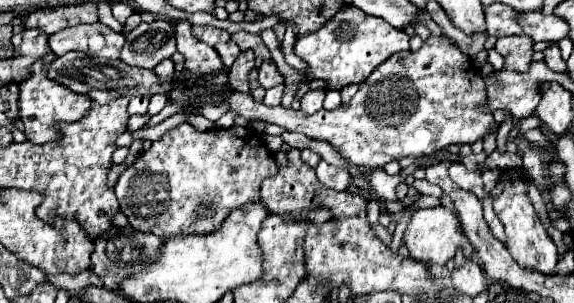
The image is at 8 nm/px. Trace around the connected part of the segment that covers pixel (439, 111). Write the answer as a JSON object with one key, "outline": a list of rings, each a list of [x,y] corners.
{"outline":[[[429,35],[423,41],[419,51],[403,51],[395,53],[379,65],[367,81],[361,83],[359,91],[347,105],[341,105],[333,111],[321,109],[313,115],[303,115],[303,111],[293,111],[285,107],[267,107],[263,103],[255,103],[251,93],[229,93],[227,101],[231,109],[247,119],[263,119],[267,123],[277,123],[287,131],[297,131],[307,137],[331,143],[343,157],[347,157],[353,165],[369,165],[383,167],[389,161],[399,161],[403,157],[425,157],[439,149],[449,147],[451,143],[473,143],[481,139],[491,127],[495,127],[493,115],[480,109],[486,102],[485,81],[479,71],[471,65],[471,59],[449,39]]]}

